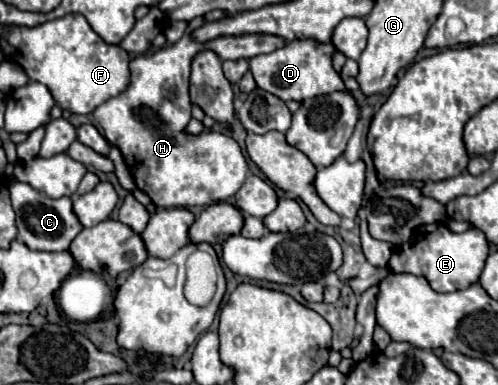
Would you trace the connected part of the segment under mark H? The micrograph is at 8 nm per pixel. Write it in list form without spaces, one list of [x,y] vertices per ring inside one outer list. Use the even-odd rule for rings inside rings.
[[[194,17],[180,41],[158,49],[150,57],[134,57],[130,61],[130,83],[126,91],[108,99],[92,113],[110,145],[116,145],[122,151],[138,189],[142,189],[156,207],[202,207],[212,201],[228,199],[242,187],[248,175],[246,159],[232,137],[214,133],[214,139],[196,139],[184,133],[184,127],[190,121],[188,79],[192,57],[204,49],[212,49],[222,61],[240,57],[250,59],[286,45],[284,39],[262,33],[218,37],[208,43],[198,43],[192,33],[200,25],[204,25],[204,17]]]

